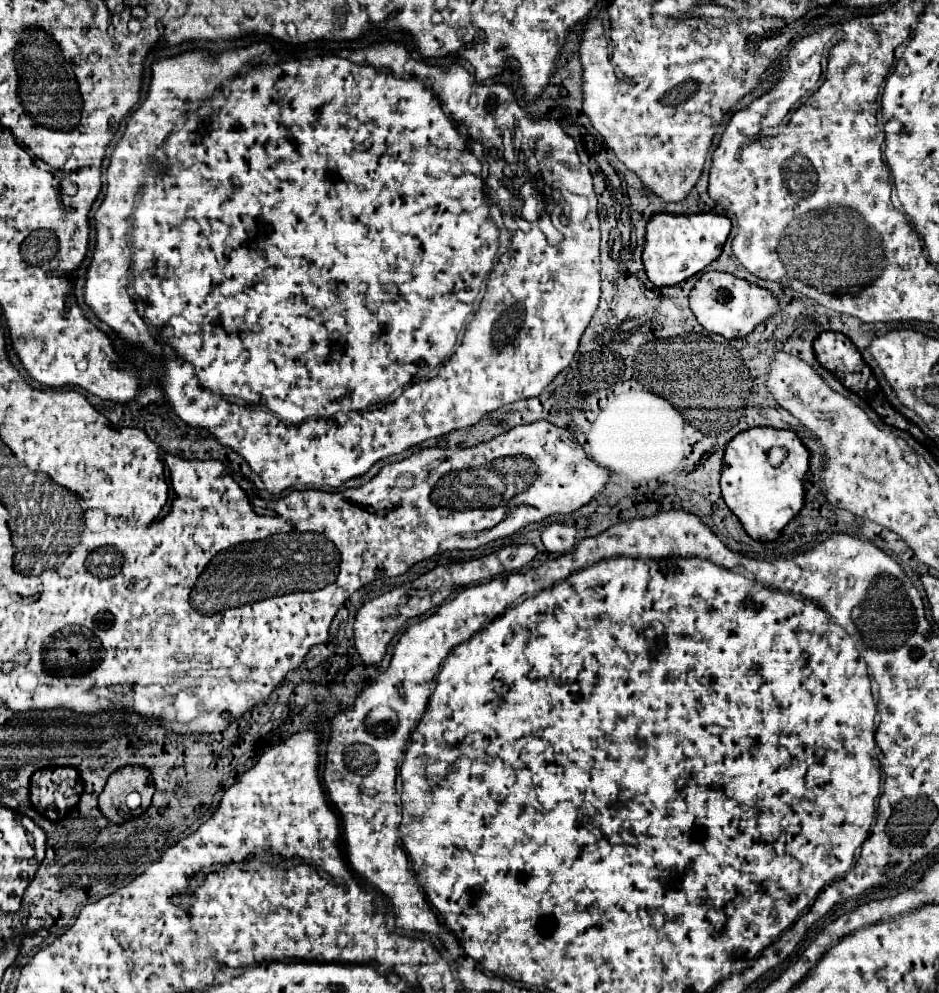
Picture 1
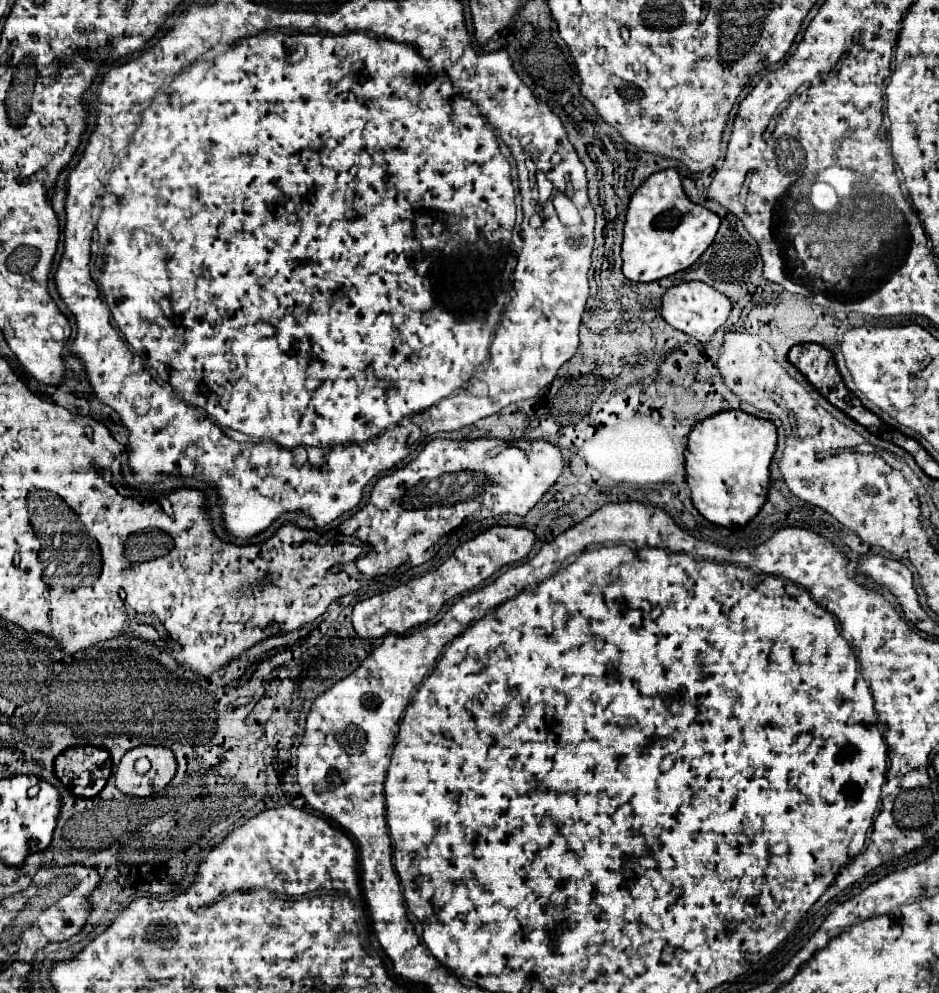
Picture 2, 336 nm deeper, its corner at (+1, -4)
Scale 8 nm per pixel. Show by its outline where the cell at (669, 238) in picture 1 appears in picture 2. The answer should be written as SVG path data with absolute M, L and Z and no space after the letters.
M678 169L652 173L630 197L624 241L622 241L622 271L630 281L650 283L674 275L690 267L714 241L720 227L720 217L702 205L688 199L682 189Z

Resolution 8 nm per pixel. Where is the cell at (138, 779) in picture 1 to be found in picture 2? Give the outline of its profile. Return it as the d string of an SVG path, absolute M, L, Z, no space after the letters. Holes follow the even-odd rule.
M140 745L130 749L122 757L118 771L114 775L114 781L116 781L116 787L126 795L148 797L164 789L174 777L174 773L176 773L176 759L170 749L156 747L156 745ZM140 757L146 757L152 763L150 771L144 775L136 773L134 769L134 761L138 761Z

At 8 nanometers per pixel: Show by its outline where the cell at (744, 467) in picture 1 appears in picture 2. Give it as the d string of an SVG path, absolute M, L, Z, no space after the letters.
M730 409L698 421L688 433L686 483L700 515L714 525L746 525L766 501L768 467L776 451L776 427L768 419Z

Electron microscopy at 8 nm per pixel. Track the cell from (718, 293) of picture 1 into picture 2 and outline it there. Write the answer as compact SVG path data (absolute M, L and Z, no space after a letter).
M680 283L676 287L670 287L664 297L662 297L662 317L668 325L672 325L674 329L698 339L698 341L708 341L714 331L724 325L724 321L728 319L732 309L732 303L726 295L722 295L720 291L716 291L714 287L706 285L706 283Z

